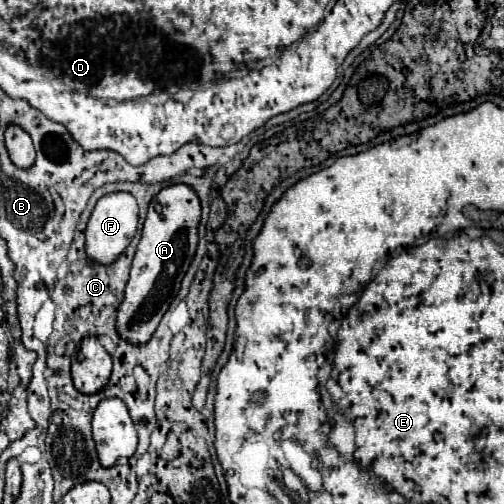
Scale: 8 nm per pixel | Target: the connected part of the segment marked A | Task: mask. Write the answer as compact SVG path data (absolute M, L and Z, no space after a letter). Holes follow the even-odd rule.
M173 184L163 188L155 196L153 204L149 206L147 218L143 222L143 236L131 264L131 278L125 290L125 300L117 314L117 332L121 338L131 342L147 342L151 338L159 326L159 320L179 292L181 280L195 256L199 240L201 202L189 184ZM155 202L163 206L161 212L153 210Z

